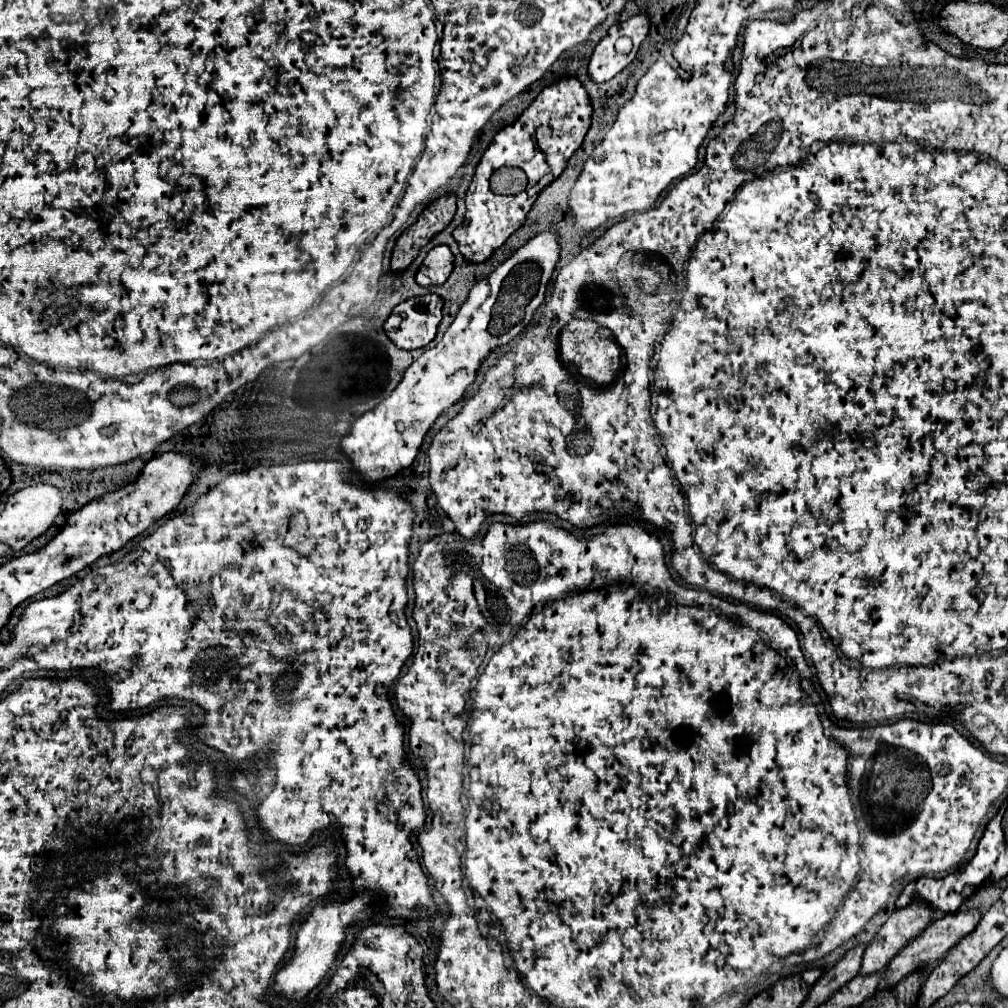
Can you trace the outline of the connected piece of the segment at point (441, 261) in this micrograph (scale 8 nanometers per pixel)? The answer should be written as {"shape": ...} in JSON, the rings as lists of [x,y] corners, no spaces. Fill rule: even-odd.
{"shape":[[[436,246],[424,258],[424,262],[416,274],[416,282],[420,286],[444,284],[448,280],[448,276],[452,274],[452,264],[454,264],[454,256],[452,256],[450,248],[448,246]]]}

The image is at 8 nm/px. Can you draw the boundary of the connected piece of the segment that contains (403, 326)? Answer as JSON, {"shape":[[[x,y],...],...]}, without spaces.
{"shape":[[[418,296],[398,304],[388,320],[384,322],[386,336],[402,350],[416,350],[430,344],[436,336],[438,324],[442,320],[442,298],[438,296]]]}

